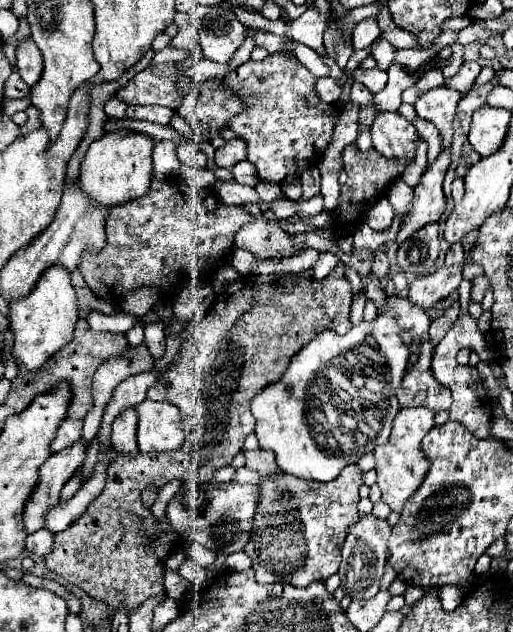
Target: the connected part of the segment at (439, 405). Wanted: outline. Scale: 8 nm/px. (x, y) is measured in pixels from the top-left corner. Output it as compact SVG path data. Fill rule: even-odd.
M422 341L418 361L404 375L404 381L398 389L400 407L428 407L432 411L450 409L452 405L450 391L442 383L438 383L430 373L432 355L434 355L432 341Z

